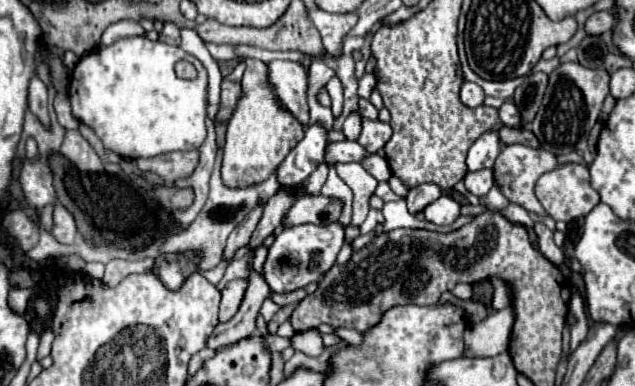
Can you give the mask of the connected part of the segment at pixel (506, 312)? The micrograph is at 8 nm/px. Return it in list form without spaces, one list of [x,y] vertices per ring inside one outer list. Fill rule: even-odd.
[[[510,304],[504,310],[492,312],[486,320],[468,326],[462,334],[464,356],[468,358],[492,358],[506,352],[512,326]]]

